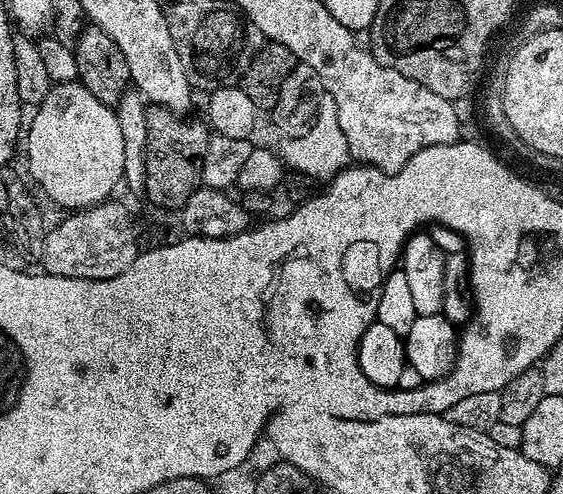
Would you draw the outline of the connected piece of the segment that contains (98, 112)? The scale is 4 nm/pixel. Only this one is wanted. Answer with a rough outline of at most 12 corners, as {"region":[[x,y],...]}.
{"region":[[56,83],[25,131],[27,171],[59,207],[120,186],[115,108]]}

